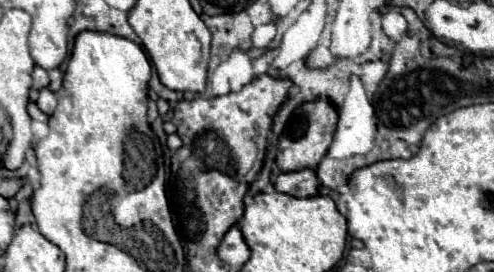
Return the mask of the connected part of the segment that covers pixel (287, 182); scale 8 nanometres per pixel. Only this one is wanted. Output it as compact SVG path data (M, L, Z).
M309 168L299 172L287 172L277 176L275 190L295 198L311 198L319 194L319 180L315 170L309 170Z

